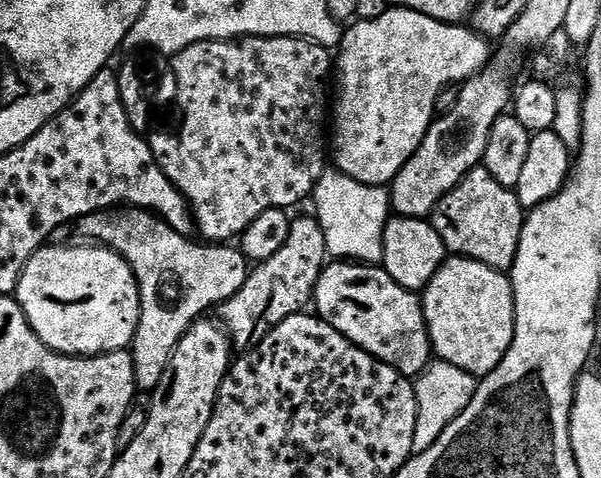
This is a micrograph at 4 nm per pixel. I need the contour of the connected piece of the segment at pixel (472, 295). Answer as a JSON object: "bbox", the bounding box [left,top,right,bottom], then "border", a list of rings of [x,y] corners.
{"bbox":[421,256,515,376],"border":[[[451,256],[435,273],[421,297],[431,349],[442,361],[457,364],[457,368],[476,376],[493,372],[501,364],[505,352],[509,352],[509,344],[513,344],[515,331],[515,297],[510,277],[504,271],[489,268],[472,258]]]}

